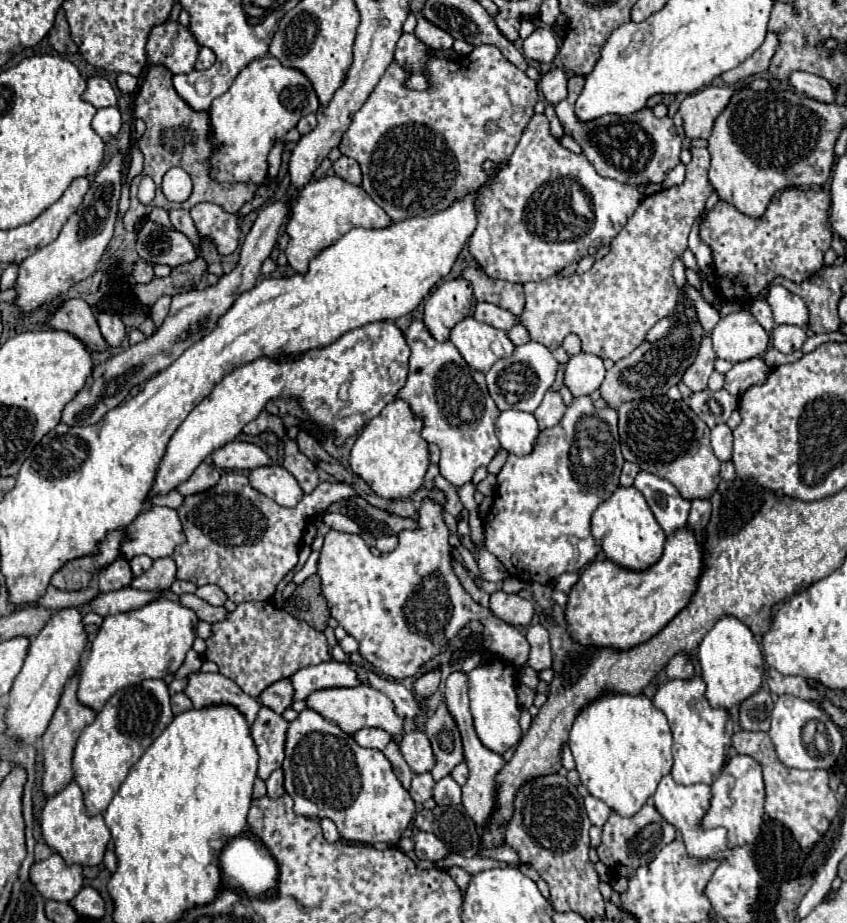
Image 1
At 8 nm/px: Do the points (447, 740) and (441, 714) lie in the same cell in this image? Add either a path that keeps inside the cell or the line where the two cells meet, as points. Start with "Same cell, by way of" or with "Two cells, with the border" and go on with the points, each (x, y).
Same cell, by way of (447, 726)

